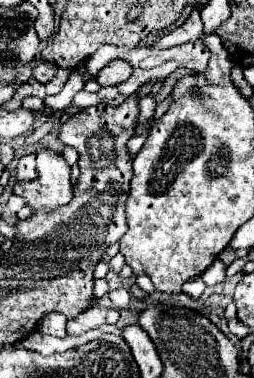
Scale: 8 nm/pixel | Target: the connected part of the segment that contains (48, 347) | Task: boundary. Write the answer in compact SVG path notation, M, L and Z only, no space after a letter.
M103 325L98 329L93 329L79 336L68 335L64 339L58 339L58 337L48 337L48 335L42 335L38 331L32 331L30 335L26 335L20 343L26 347L26 349L32 349L32 351L38 351L42 355L52 355L52 353L60 353L60 351L66 351L70 347L82 346L88 341L99 338L104 333L115 333L115 335L122 335L122 329L119 329L115 325Z

